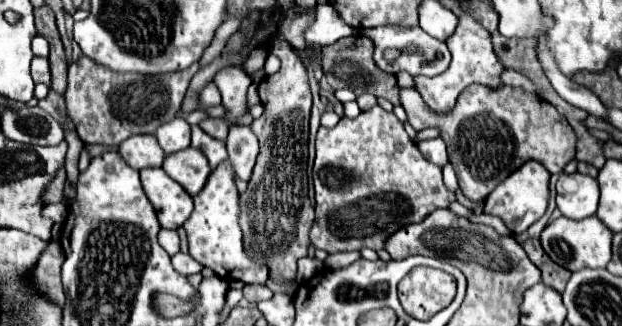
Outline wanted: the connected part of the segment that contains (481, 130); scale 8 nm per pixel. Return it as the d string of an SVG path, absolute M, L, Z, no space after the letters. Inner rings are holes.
M473 83L459 95L457 105L447 111L447 115L431 111L415 89L401 89L401 105L415 131L432 128L432 122L439 123L439 137L447 145L459 187L471 201L485 201L487 195L525 161L535 159L543 163L549 173L559 173L577 153L577 135L567 119L561 117L553 105L521 87L499 85L491 89Z

